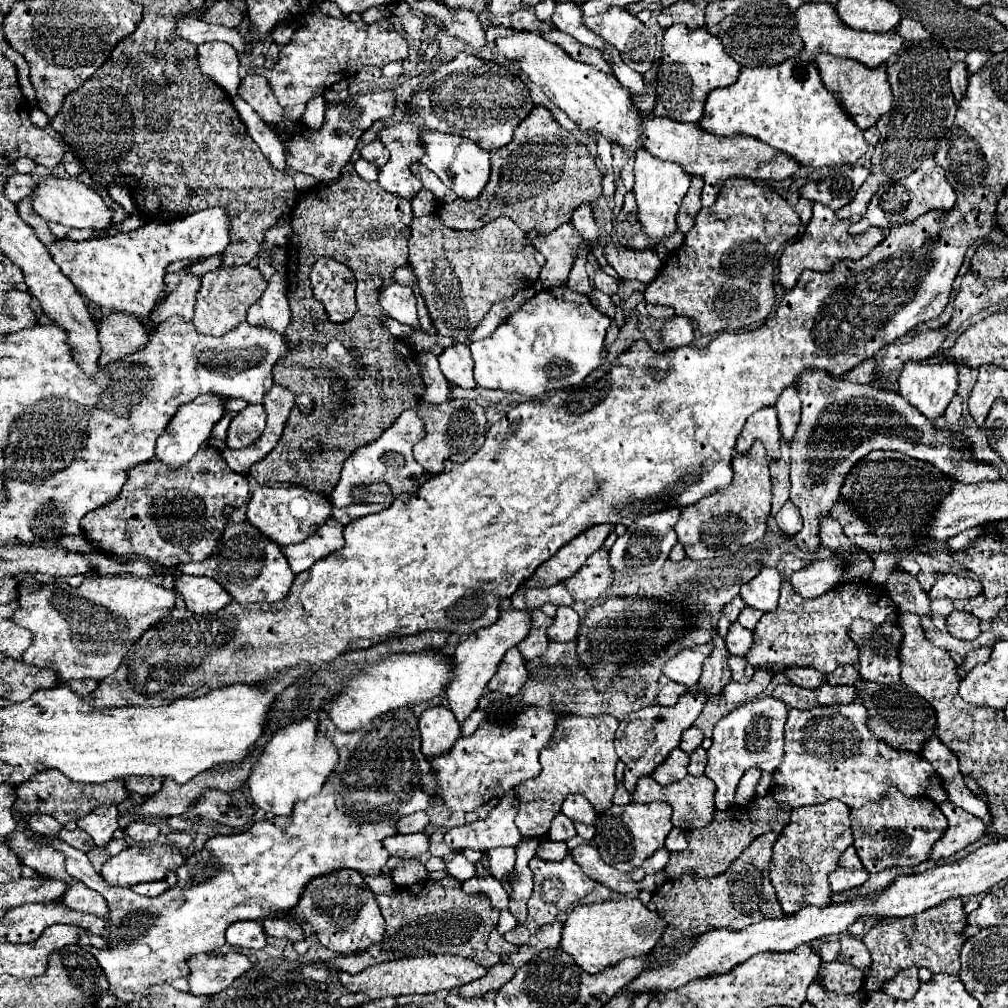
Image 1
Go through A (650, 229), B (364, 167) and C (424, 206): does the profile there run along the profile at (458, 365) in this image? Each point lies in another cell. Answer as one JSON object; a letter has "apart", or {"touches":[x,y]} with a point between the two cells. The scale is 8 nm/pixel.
{"A":"apart","B":"apart","C":"apart"}

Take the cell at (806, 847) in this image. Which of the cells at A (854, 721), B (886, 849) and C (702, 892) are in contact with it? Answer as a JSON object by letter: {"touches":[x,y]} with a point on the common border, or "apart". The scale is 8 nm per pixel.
{"A":{"touches":[823,802]},"B":{"touches":[851,827]},"C":{"touches":[770,878]}}

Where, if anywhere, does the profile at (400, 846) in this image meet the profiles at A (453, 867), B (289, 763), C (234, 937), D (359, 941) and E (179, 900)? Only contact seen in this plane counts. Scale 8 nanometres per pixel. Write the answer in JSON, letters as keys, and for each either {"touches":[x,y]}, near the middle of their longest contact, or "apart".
{"A":"apart","B":"apart","C":"apart","D":"apart","E":{"touches":[383,843]}}

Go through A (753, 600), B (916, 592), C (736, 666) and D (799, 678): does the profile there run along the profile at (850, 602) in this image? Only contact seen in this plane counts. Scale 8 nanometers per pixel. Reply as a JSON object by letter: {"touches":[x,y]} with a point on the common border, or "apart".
{"A":{"touches":[778,599]},"B":{"touches":[891,599]},"C":{"touches":[749,662]},"D":{"touches":[807,667]}}

